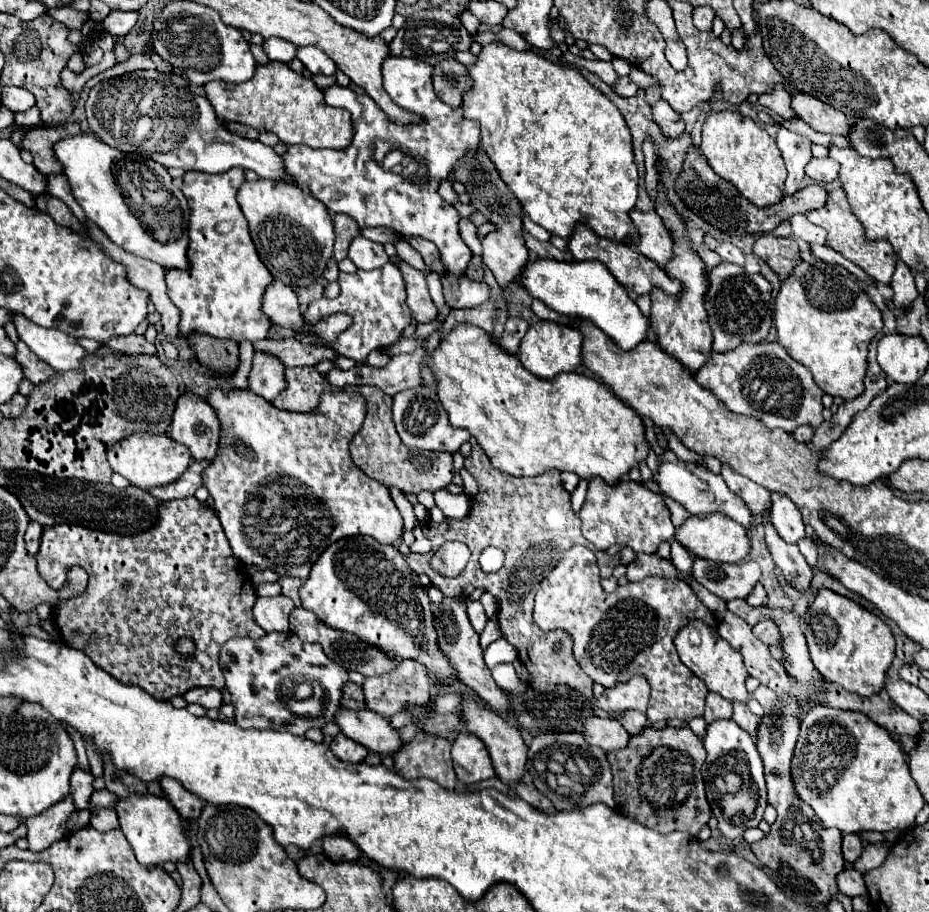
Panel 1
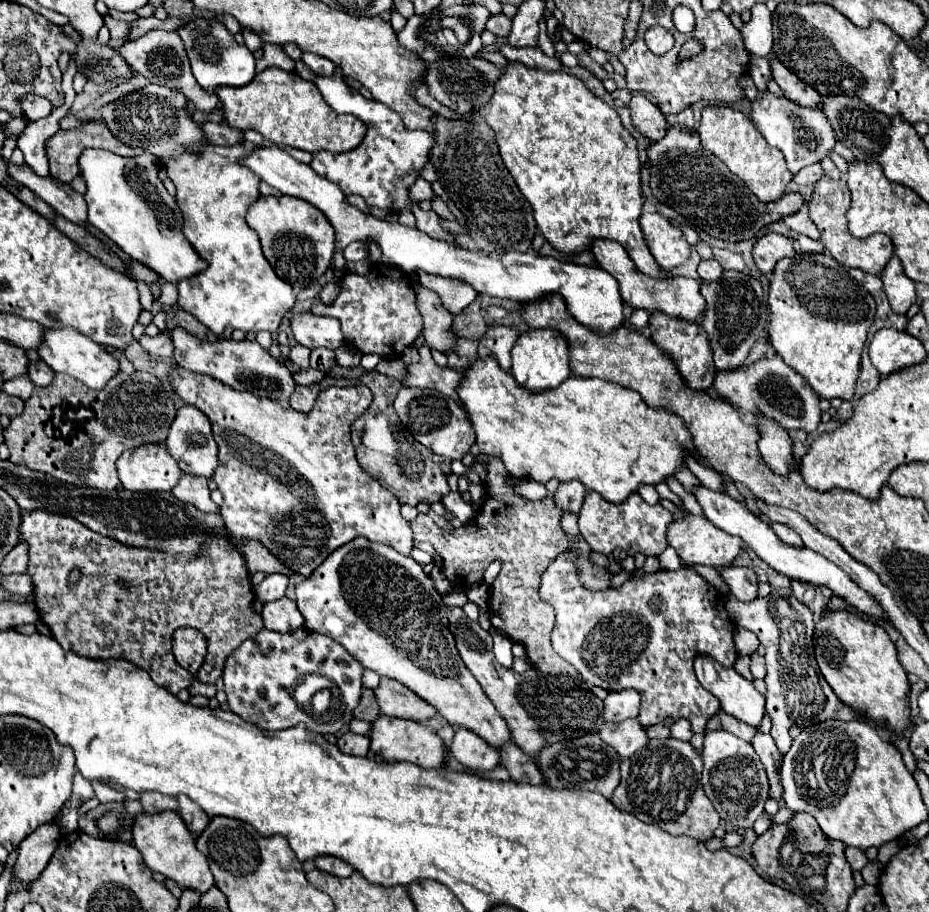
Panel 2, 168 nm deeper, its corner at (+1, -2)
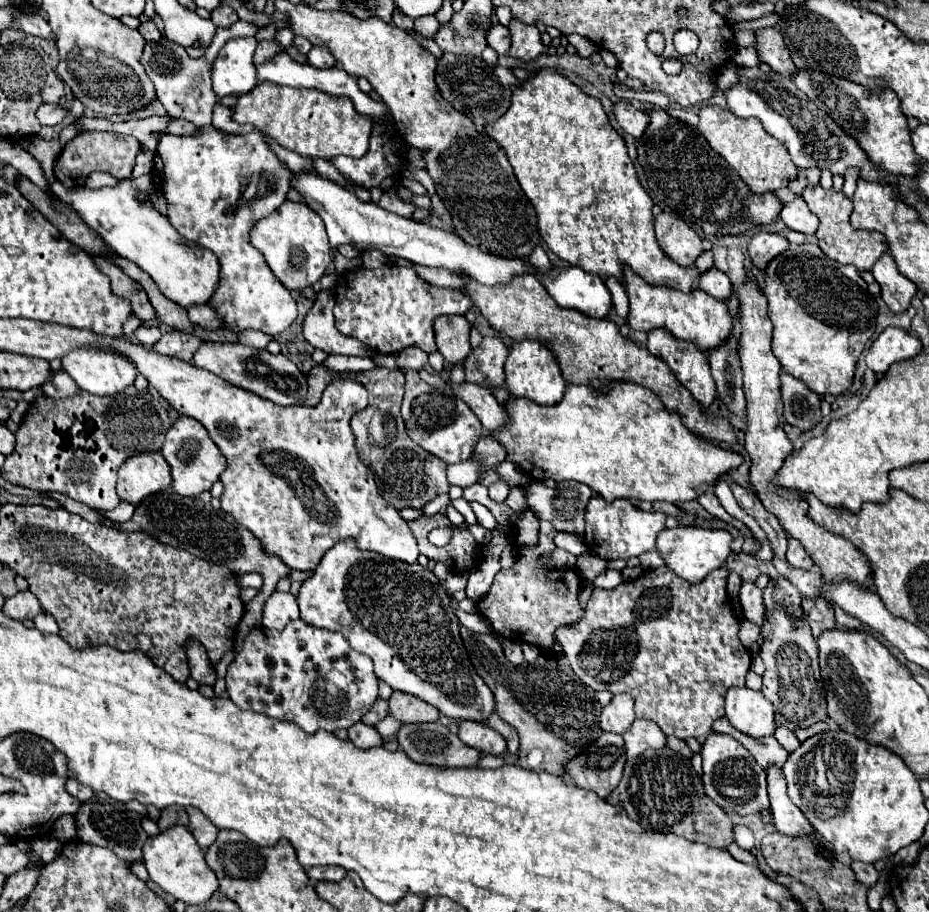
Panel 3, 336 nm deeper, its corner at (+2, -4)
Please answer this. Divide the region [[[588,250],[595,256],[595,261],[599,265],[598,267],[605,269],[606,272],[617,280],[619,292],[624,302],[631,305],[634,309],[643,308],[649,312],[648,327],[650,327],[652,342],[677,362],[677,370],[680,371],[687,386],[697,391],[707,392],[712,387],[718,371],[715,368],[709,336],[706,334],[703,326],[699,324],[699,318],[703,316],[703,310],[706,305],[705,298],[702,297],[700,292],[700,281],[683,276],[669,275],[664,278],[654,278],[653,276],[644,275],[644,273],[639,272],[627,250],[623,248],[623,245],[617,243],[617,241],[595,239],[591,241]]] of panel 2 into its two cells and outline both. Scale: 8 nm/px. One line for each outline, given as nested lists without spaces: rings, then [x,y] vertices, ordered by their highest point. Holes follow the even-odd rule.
[[[595,239],[591,241],[588,250],[595,256],[598,267],[605,269],[617,280],[621,298],[634,309],[643,308],[649,314],[664,311],[674,317],[681,317],[692,322],[699,321],[700,316],[703,316],[706,303],[700,292],[700,281],[683,276],[669,275],[664,278],[654,278],[644,275],[639,272],[627,250],[617,241]]]
[[[655,311],[650,313],[648,327],[650,327],[652,342],[677,362],[677,370],[680,371],[687,386],[697,391],[707,392],[712,387],[718,371],[715,368],[709,336],[703,326],[700,326],[699,321],[692,322],[674,317],[664,311]]]

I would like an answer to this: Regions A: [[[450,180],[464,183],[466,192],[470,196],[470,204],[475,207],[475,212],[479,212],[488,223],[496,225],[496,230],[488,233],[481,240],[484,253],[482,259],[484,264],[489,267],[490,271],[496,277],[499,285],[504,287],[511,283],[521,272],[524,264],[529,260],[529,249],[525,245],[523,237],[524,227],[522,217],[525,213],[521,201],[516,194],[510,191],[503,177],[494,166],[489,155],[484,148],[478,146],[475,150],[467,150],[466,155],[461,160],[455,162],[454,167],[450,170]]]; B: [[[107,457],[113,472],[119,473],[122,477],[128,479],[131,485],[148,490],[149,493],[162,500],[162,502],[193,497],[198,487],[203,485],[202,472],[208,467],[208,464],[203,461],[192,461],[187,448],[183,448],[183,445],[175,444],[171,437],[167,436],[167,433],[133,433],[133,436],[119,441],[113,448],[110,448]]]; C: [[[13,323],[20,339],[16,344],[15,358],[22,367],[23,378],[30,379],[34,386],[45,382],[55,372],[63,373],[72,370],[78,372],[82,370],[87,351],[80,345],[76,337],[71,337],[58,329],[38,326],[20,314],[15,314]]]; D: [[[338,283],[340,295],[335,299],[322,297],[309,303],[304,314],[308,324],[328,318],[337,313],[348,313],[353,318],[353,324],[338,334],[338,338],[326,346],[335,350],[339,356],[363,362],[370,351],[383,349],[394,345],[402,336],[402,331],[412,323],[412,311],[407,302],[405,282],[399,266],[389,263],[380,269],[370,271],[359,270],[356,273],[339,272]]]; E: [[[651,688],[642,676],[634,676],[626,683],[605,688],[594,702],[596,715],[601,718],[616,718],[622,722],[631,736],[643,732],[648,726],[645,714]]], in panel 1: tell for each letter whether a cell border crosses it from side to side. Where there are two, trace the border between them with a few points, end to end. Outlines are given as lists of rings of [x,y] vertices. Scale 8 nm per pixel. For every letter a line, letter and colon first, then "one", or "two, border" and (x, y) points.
A: one
B: two, border (192, 461), (182, 474), (173, 481), (147, 489)
C: two, border (20, 340), (38, 357), (55, 371)
D: one
E: two, border (596, 709), (602, 709), (615, 714), (629, 709), (637, 709), (644, 713)

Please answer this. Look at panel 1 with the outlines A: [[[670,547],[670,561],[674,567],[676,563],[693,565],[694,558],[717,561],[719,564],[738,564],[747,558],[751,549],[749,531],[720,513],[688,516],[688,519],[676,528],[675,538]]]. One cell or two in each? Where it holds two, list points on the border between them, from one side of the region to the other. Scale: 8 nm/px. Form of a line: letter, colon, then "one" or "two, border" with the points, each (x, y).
A: two, border (674, 539), (685, 547), (695, 557)

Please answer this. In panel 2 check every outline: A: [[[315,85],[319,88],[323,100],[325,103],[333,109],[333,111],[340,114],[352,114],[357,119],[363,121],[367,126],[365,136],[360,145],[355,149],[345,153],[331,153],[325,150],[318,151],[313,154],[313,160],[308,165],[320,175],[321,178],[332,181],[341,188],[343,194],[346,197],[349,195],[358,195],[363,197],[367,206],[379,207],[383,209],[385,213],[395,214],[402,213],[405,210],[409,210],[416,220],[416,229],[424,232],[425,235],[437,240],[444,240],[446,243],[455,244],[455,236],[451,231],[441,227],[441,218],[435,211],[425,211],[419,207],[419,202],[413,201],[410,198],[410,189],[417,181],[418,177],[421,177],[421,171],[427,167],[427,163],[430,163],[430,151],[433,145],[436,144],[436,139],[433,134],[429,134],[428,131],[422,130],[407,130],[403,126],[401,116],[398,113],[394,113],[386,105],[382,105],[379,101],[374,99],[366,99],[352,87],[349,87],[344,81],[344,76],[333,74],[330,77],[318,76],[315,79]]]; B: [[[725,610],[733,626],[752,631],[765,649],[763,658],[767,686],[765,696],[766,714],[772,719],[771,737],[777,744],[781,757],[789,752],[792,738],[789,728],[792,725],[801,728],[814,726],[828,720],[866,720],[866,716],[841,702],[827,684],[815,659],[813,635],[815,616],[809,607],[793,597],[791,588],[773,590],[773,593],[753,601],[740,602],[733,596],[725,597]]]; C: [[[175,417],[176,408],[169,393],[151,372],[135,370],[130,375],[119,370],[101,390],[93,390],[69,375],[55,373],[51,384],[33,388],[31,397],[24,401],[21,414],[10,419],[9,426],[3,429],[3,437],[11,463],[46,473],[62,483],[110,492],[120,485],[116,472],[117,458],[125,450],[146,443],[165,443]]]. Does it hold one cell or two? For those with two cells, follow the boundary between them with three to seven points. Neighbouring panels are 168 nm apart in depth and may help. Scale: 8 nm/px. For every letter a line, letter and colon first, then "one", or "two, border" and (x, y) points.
A: one
B: one
C: one

